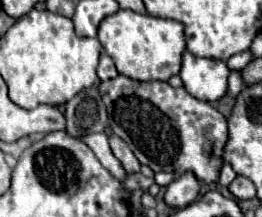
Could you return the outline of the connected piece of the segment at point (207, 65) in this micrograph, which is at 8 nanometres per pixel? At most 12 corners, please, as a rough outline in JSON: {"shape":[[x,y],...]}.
{"shape":[[182,58],[180,78],[198,100],[220,100],[228,90],[224,60]]}

